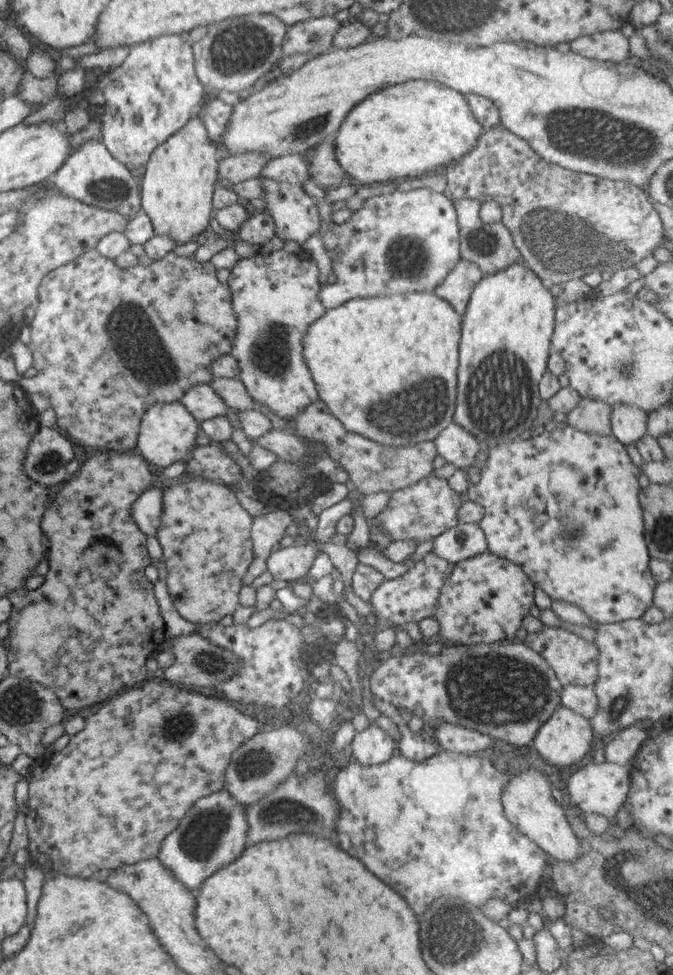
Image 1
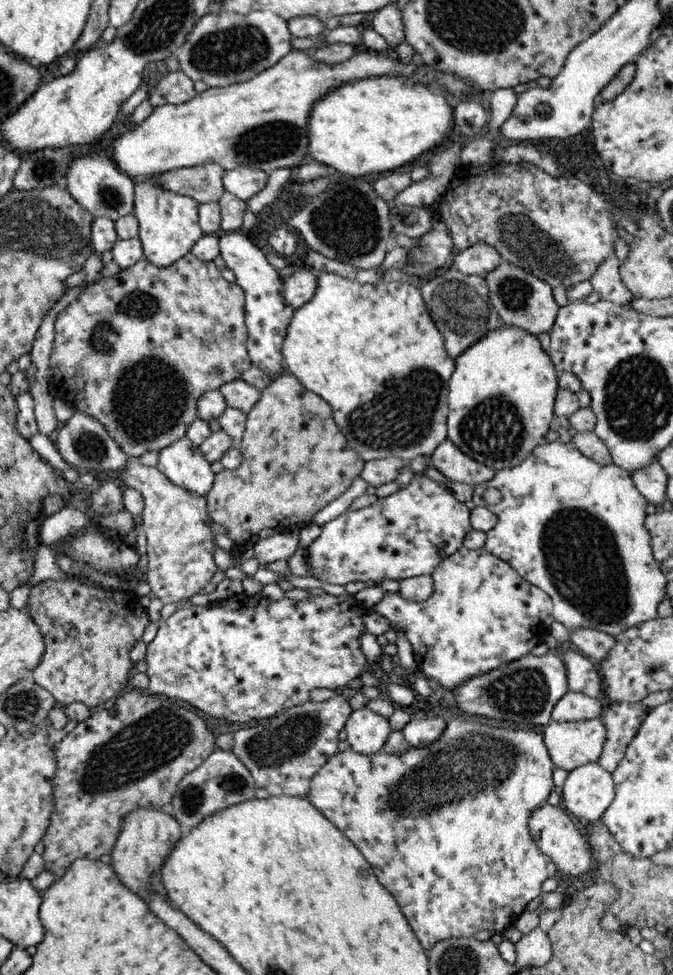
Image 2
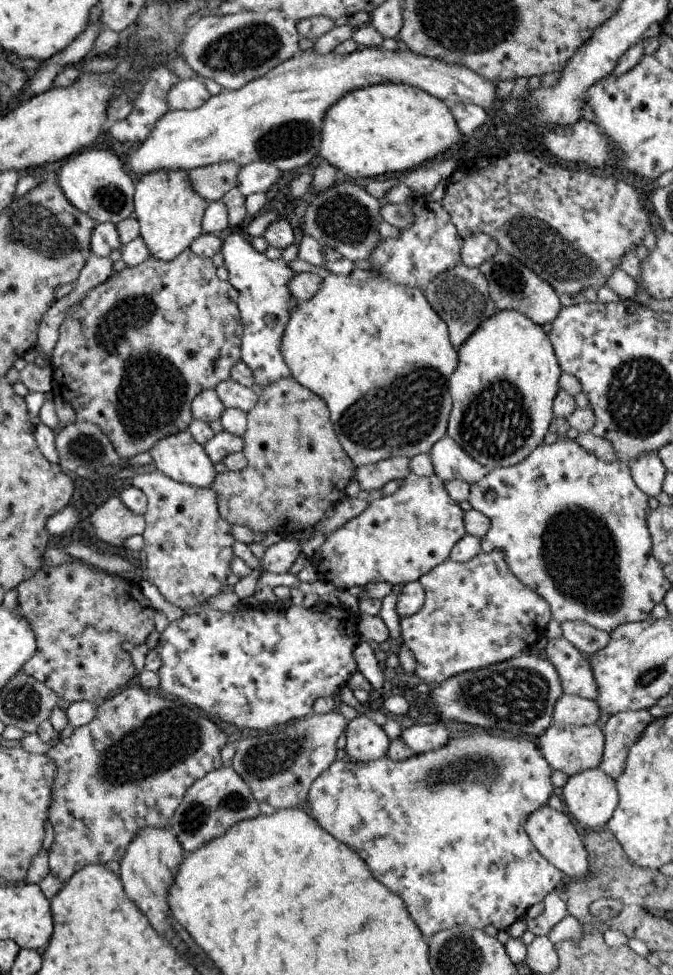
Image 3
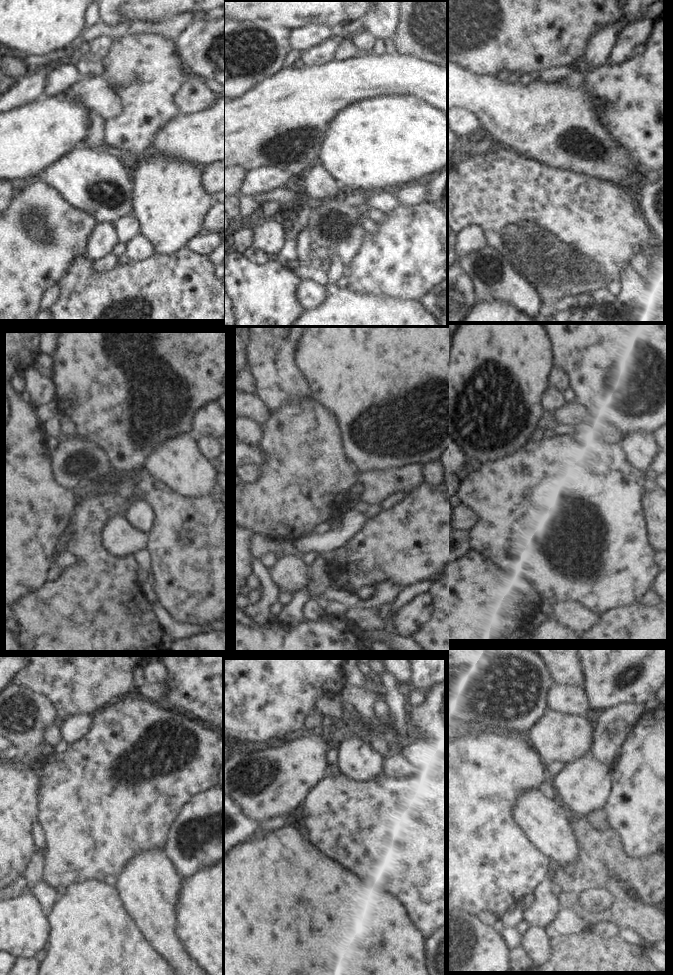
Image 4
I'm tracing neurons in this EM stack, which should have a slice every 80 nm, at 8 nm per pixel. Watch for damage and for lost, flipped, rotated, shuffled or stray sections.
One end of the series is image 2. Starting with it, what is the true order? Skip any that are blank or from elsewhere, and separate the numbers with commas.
2, 3, 4, 1

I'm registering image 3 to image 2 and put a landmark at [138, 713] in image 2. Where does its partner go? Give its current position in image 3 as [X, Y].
[141, 714]

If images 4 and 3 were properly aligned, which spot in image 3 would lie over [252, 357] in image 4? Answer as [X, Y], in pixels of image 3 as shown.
[243, 349]

